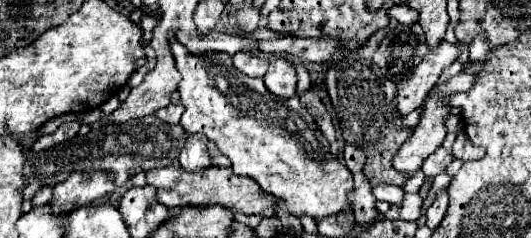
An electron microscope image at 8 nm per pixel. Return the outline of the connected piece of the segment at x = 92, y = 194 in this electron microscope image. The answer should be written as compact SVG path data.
M72 173L66 181L58 183L52 191L52 215L58 217L64 211L72 211L80 205L90 205L94 199L114 191L114 183L104 175Z

